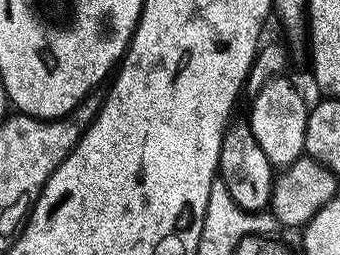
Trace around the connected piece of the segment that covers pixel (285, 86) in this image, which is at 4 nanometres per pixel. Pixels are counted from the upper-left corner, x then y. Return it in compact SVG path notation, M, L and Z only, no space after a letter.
M283 75L268 83L259 93L253 94L254 106L250 109L248 124L252 135L256 135L256 143L264 150L264 155L279 170L287 169L292 163L306 156L306 136L308 135L308 119L311 106L306 105L302 93Z

